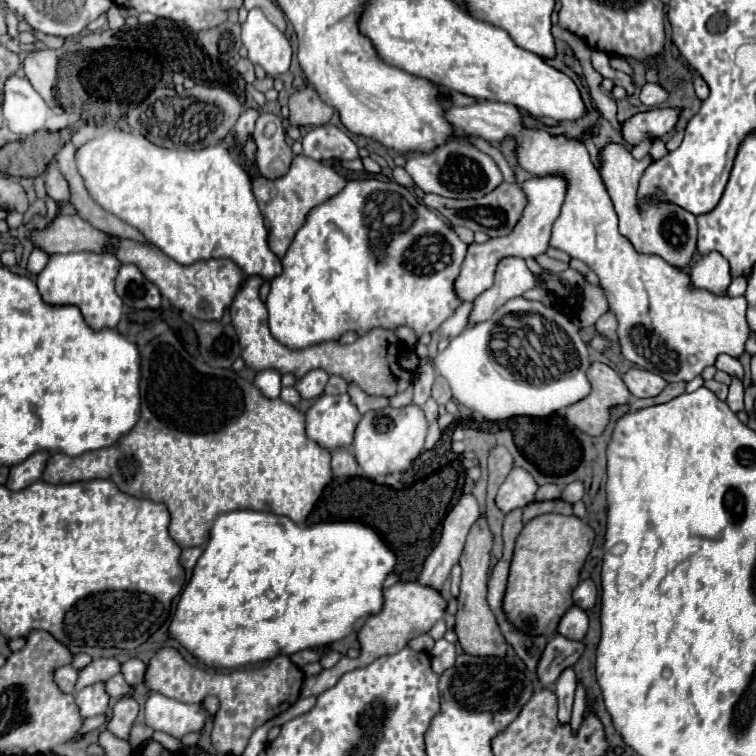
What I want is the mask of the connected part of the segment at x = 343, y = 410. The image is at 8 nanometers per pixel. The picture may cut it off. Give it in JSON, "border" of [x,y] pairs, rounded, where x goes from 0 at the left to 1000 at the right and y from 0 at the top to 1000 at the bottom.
{"border":[[[426,521],[405,545],[405,577],[431,595],[460,593],[468,582],[468,569],[476,558],[476,545],[463,532],[460,521]]]}

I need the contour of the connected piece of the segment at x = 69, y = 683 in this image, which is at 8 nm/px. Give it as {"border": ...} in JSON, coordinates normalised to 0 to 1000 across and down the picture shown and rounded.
{"border":[[[82,881],[71,889],[71,902],[82,915],[98,915],[101,897],[103,897],[103,886],[98,881]]]}

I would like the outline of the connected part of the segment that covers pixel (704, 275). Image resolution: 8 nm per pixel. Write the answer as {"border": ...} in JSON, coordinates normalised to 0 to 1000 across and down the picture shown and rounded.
{"border":[[[939,333],[937,339],[923,341],[921,349],[913,352],[913,370],[921,381],[958,389],[960,378],[968,370],[966,352],[950,333]]]}

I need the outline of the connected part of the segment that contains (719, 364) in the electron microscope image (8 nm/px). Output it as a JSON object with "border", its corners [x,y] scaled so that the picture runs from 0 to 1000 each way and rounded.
{"border":[[[952,468],[950,476],[947,476],[947,489],[955,489],[960,495],[966,495],[968,500],[984,500],[984,489],[981,489],[981,481],[968,474],[968,471],[960,471],[960,468]]]}

